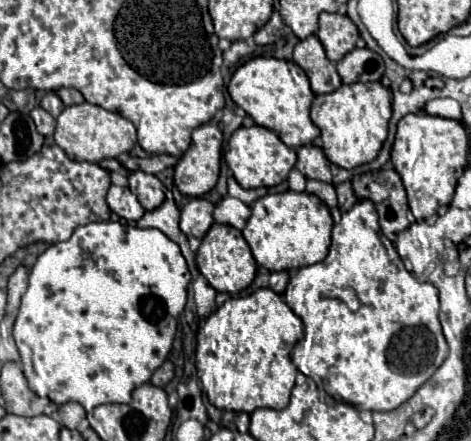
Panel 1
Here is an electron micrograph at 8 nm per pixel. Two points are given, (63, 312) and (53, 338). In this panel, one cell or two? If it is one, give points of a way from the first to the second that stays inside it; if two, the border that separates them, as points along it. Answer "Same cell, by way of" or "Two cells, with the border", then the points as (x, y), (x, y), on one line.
Same cell, by way of (58, 324)

